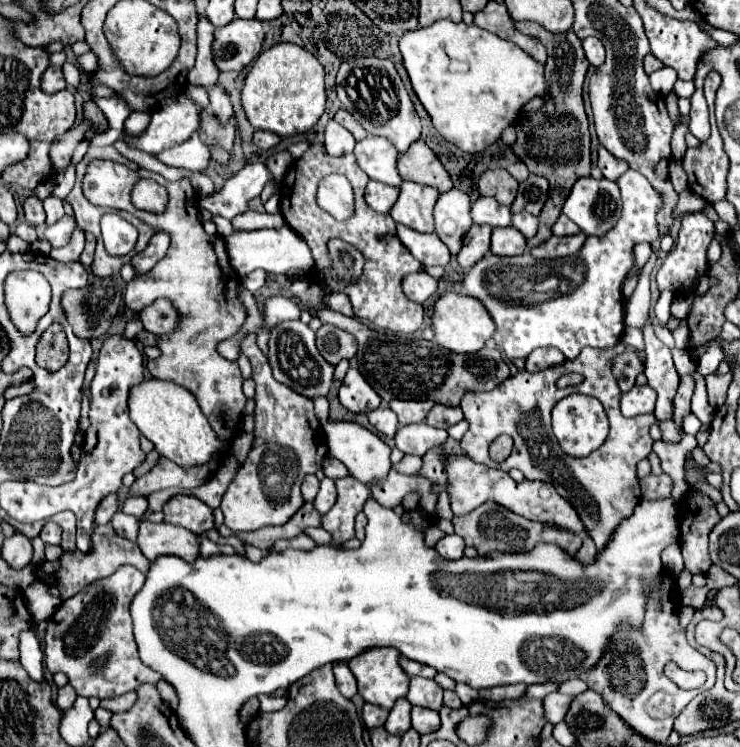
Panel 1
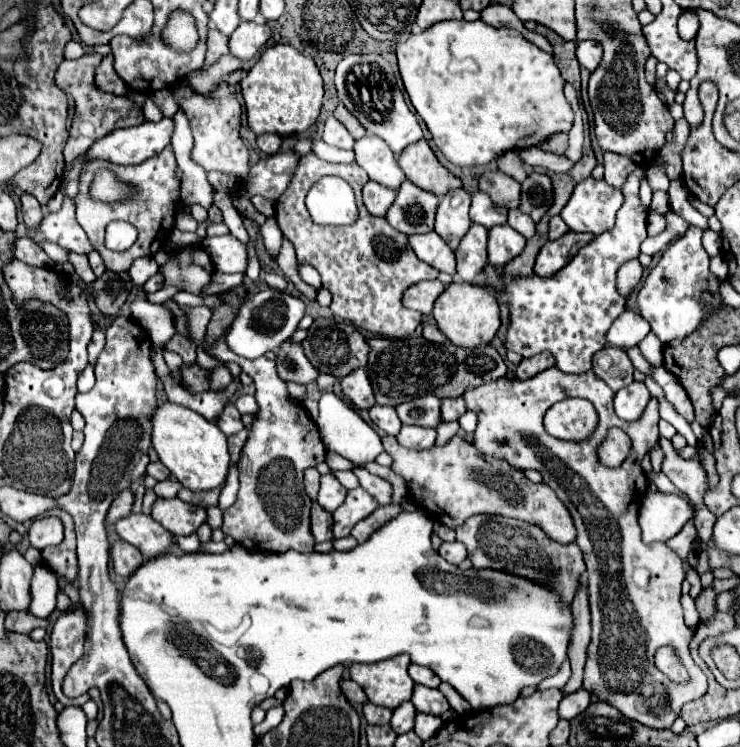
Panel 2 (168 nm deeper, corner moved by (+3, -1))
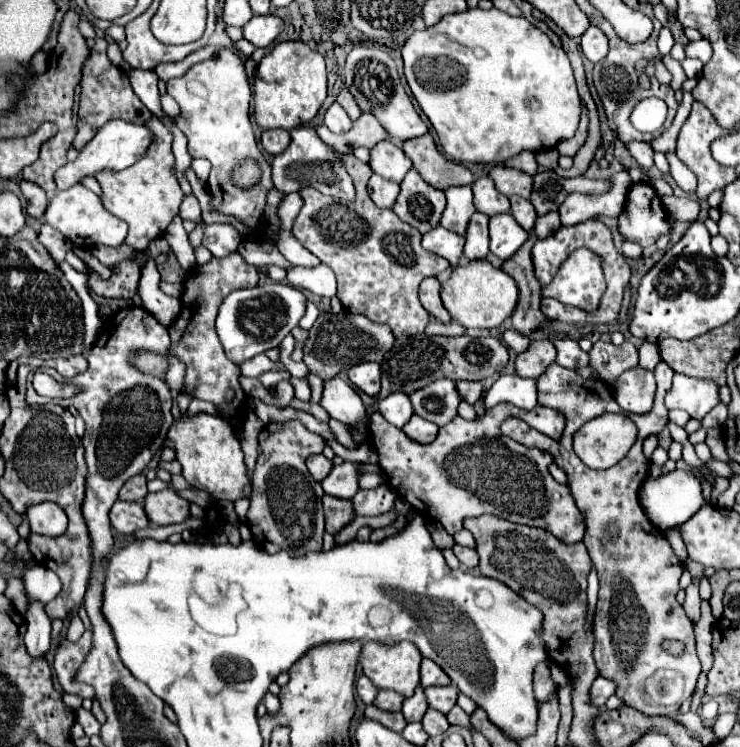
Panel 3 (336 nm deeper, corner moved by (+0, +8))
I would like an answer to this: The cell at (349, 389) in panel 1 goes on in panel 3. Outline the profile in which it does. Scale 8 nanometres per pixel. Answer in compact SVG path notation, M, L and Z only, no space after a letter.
M361 363L349 369L349 381L365 391L369 397L375 397L381 387L379 363Z

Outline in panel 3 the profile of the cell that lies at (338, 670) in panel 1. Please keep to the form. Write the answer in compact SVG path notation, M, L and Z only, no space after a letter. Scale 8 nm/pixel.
M361 675L359 677L359 681L357 681L357 693L359 693L359 697L363 699L363 703L367 703L367 705L371 705L373 703L373 699L375 699L375 695L377 695L377 687L373 687L373 683L365 677L365 675Z

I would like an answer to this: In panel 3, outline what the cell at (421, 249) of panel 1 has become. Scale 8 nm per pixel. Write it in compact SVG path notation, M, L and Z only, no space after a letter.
M437 225L435 229L431 229L423 235L423 249L445 257L451 263L451 267L459 265L459 259L463 255L463 243L465 243L463 237L447 231L441 225Z

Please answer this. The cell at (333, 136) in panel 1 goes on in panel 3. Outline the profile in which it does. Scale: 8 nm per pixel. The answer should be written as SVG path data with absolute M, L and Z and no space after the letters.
M333 103L333 105L327 109L327 113L325 113L325 125L327 125L333 133L347 133L353 123L351 123L349 115L347 115L337 103Z

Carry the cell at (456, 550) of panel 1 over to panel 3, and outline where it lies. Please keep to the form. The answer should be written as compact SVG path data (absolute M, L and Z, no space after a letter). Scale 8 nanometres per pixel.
M453 545L453 553L455 553L455 557L461 561L461 565L467 567L467 569L477 567L477 563L479 563L477 551L471 549L471 547L465 547L465 545Z

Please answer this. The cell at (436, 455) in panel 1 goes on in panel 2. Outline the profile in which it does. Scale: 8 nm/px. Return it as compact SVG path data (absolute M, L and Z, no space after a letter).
M442 422L436 430L438 430L438 440L436 440L436 444L444 444L444 442L448 442L448 438L452 438L454 434L460 432L458 422Z

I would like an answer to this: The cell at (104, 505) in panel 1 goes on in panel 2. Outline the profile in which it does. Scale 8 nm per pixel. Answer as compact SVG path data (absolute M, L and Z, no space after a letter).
M122 490L122 492L114 498L114 502L112 502L110 510L108 510L106 524L108 524L108 522L114 524L114 522L120 520L122 516L128 516L128 514L132 512L132 504L134 504L134 492L132 492L132 490Z

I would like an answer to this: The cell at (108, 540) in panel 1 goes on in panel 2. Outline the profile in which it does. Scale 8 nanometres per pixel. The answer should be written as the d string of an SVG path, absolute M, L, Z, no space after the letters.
M116 540L116 544L110 550L110 556L114 562L116 574L124 576L124 578L128 578L144 562L142 552L138 552L138 548L126 544L124 540Z

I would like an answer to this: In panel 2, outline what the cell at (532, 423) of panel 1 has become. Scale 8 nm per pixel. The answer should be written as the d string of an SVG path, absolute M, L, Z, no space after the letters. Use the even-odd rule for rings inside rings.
M548 368L544 372L540 372L538 376L532 376L530 380L518 380L518 378L498 378L496 382L478 386L470 392L464 394L464 400L468 404L468 410L476 412L480 422L478 428L474 432L474 446L486 454L492 456L504 456L512 466L522 468L522 470L538 470L544 476L544 484L548 484L556 496L566 504L566 508L570 510L576 530L578 530L578 538L576 544L582 548L584 552L584 562L588 566L588 596L590 596L590 614L592 614L592 640L588 646L588 660L586 660L586 672L584 672L584 688L592 694L596 694L602 702L618 708L626 718L636 720L648 728L670 728L672 722L678 718L680 708L690 702L690 700L698 700L702 694L706 694L706 676L704 672L694 664L692 656L690 656L690 640L692 640L692 632L686 628L684 618L682 618L682 606L680 606L680 586L686 578L686 570L684 564L680 560L680 556L676 552L672 552L664 542L652 542L652 544L644 544L642 536L640 536L640 526L638 526L638 508L640 502L646 494L648 488L648 478L640 468L640 460L644 458L646 452L652 450L652 446L658 442L658 400L652 398L642 414L640 420L636 422L624 422L616 416L614 408L612 408L612 398L614 392L610 390L610 386L602 380L598 380L598 376L594 376L594 372L586 372L586 374L564 374L558 372L558 368ZM564 398L586 398L588 402L594 404L598 416L602 416L602 424L596 426L596 432L592 432L592 436L588 436L582 442L572 442L572 440L556 440L552 436L546 434L544 426L542 426L542 418L546 414L546 410ZM608 428L622 428L630 438L632 438L632 454L624 460L622 466L618 468L606 468L598 462L596 458L596 448L598 444L604 440ZM660 646L674 646L680 660L684 662L686 668L692 668L690 672L690 680L684 684L676 684L672 680L668 680L660 670L656 670L654 666L654 652Z

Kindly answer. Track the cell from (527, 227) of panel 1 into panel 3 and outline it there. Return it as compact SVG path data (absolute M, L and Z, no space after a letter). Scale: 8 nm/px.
M517 195L511 197L511 215L525 231L531 231L535 225L535 219L537 219L535 207L529 203L529 199L523 199Z

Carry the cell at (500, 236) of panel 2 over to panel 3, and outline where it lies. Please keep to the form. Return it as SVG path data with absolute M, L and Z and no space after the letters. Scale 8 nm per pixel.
M509 213L491 217L489 231L491 231L491 253L497 255L501 261L509 259L529 237L529 233Z

